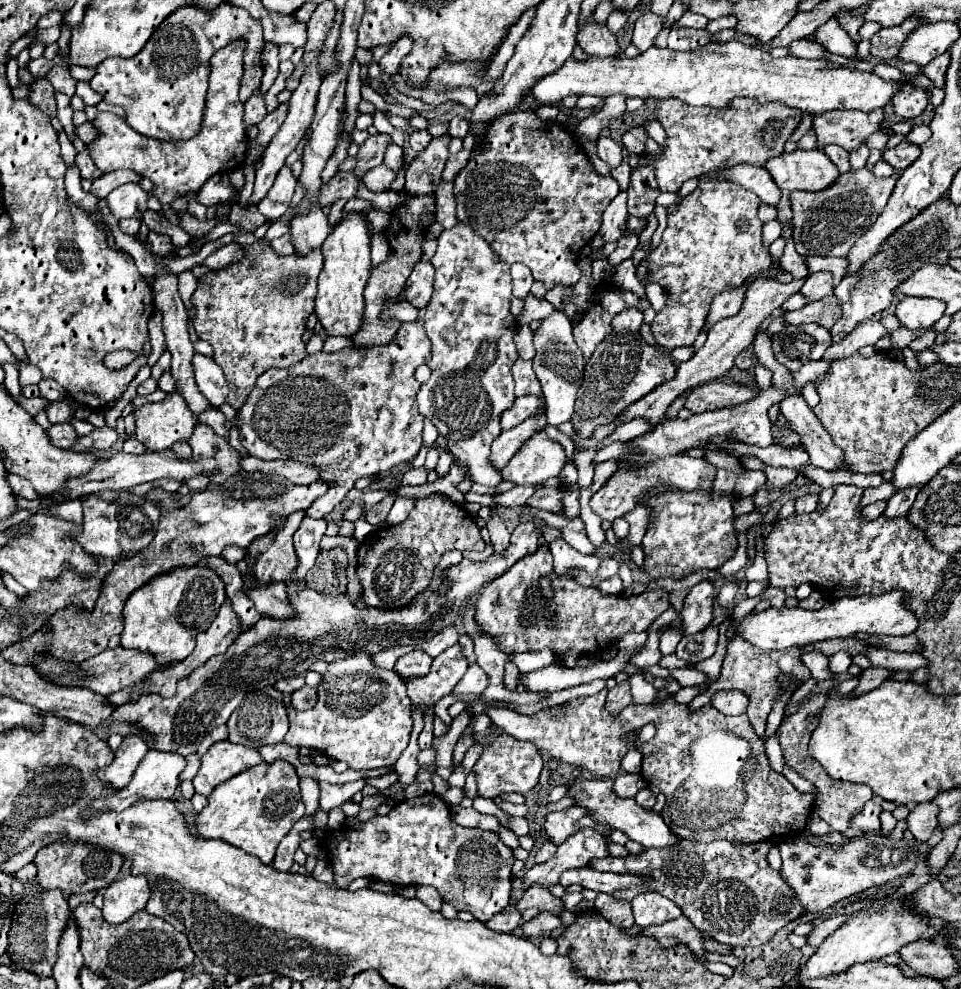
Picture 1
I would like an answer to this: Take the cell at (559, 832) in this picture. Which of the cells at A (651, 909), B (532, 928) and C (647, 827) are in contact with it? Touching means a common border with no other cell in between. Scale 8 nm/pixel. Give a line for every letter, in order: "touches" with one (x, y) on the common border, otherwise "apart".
A: apart
B: apart
C: touches (582, 807)

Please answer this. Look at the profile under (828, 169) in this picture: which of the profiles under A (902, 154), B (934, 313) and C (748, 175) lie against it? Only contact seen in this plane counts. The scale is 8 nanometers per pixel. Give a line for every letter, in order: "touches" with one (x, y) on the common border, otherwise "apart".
A: apart
B: apart
C: touches (772, 177)

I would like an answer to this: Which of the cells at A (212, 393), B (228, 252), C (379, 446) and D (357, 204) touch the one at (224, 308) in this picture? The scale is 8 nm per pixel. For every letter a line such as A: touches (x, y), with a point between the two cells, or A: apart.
A: touches (224, 376)
B: touches (231, 262)
C: touches (267, 370)
D: apart

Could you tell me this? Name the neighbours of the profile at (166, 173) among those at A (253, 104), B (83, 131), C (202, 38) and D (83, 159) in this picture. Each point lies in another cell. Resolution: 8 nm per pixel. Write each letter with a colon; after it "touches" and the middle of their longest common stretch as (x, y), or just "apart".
A: touches (243, 115)
B: touches (96, 135)
C: touches (205, 96)
D: touches (93, 160)

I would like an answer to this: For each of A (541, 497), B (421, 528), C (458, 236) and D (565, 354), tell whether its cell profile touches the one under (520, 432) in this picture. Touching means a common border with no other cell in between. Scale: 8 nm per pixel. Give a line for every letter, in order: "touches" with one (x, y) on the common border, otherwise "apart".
A: apart
B: apart
C: touches (490, 454)
D: touches (545, 415)

